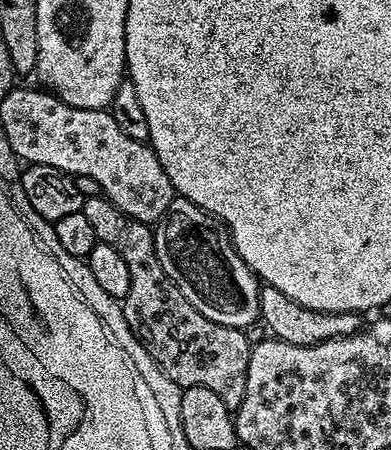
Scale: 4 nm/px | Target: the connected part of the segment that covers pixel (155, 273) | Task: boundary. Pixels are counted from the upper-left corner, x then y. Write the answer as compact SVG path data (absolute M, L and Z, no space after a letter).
M87 197L82 202L82 212L96 231L96 239L108 247L120 251L124 263L128 267L128 275L132 275L132 287L128 287L128 295L121 302L122 314L126 317L128 327L138 335L139 341L150 352L154 362L182 389L188 387L208 387L208 391L220 395L231 411L237 411L240 403L244 403L244 387L248 383L248 359L252 341L246 338L247 334L240 329L224 327L220 323L212 323L188 299L184 299L184 291L172 283L172 279L160 267L160 259L156 255L153 228L140 219L132 219L120 211L107 197Z

